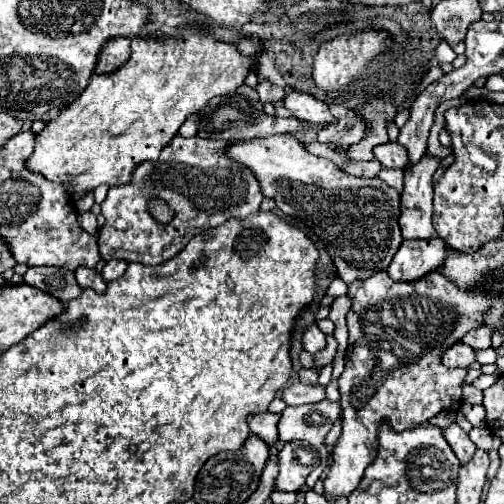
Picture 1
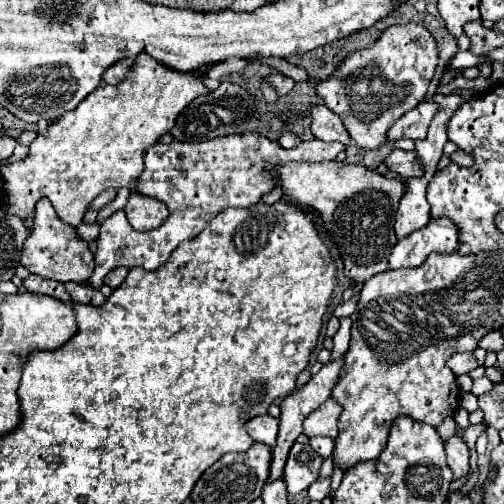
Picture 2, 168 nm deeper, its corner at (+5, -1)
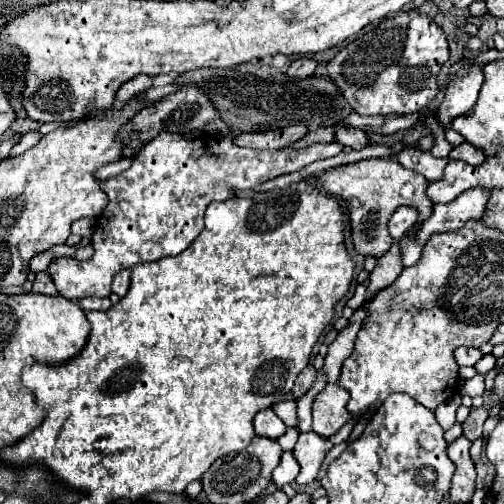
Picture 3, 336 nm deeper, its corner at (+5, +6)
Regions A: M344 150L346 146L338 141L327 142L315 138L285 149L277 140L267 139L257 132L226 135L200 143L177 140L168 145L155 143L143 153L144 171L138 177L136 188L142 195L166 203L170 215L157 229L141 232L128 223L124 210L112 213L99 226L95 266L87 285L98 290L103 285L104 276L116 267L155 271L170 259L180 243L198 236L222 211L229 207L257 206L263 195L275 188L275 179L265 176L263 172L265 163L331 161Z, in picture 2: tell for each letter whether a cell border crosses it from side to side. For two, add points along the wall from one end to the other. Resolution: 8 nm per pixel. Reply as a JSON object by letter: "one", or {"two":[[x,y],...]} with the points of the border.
{"A":"one"}

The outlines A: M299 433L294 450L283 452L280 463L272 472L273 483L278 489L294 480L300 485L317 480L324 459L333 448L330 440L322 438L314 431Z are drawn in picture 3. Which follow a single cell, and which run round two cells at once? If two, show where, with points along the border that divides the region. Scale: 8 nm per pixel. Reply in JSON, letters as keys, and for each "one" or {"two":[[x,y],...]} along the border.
{"A":{"two":[[293,451],[293,456],[299,465],[299,471],[295,479]]}}

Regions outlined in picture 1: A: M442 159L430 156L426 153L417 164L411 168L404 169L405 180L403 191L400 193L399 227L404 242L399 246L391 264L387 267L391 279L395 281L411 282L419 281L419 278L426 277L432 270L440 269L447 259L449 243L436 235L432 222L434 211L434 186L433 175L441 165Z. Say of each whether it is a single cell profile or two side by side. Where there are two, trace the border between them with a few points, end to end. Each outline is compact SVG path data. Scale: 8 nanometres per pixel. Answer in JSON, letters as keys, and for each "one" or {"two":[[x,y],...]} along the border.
{"A":{"two":[[435,235],[419,238],[404,240]]}}

